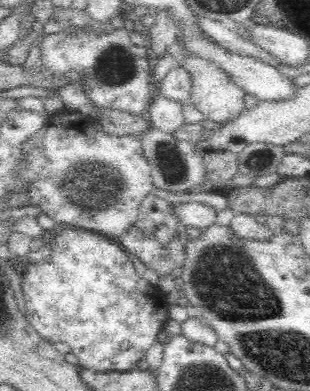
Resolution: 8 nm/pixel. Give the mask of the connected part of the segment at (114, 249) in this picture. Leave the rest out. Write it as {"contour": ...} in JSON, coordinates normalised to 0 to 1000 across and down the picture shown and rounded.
{"contour":[[[213,578],[187,586],[161,657],[148,668],[97,673],[68,711],[84,777],[74,801],[90,829],[142,870],[213,875],[265,944],[323,951],[435,946],[484,885],[506,875],[503,862],[545,813],[539,749],[471,726],[413,655],[416,647],[374,614],[303,591]]]}

